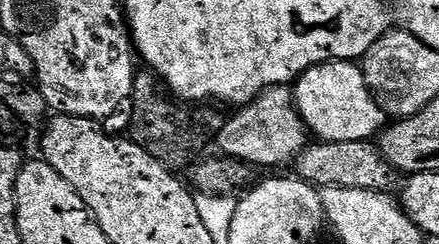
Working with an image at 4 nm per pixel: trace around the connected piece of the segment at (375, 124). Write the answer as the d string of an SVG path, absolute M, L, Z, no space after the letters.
M354 61L322 62L320 66L309 68L294 83L293 93L295 106L299 109L304 124L320 142L348 142L349 140L365 142L374 139L384 129L384 112L377 104L377 100L371 95L370 88L365 84L362 69Z

